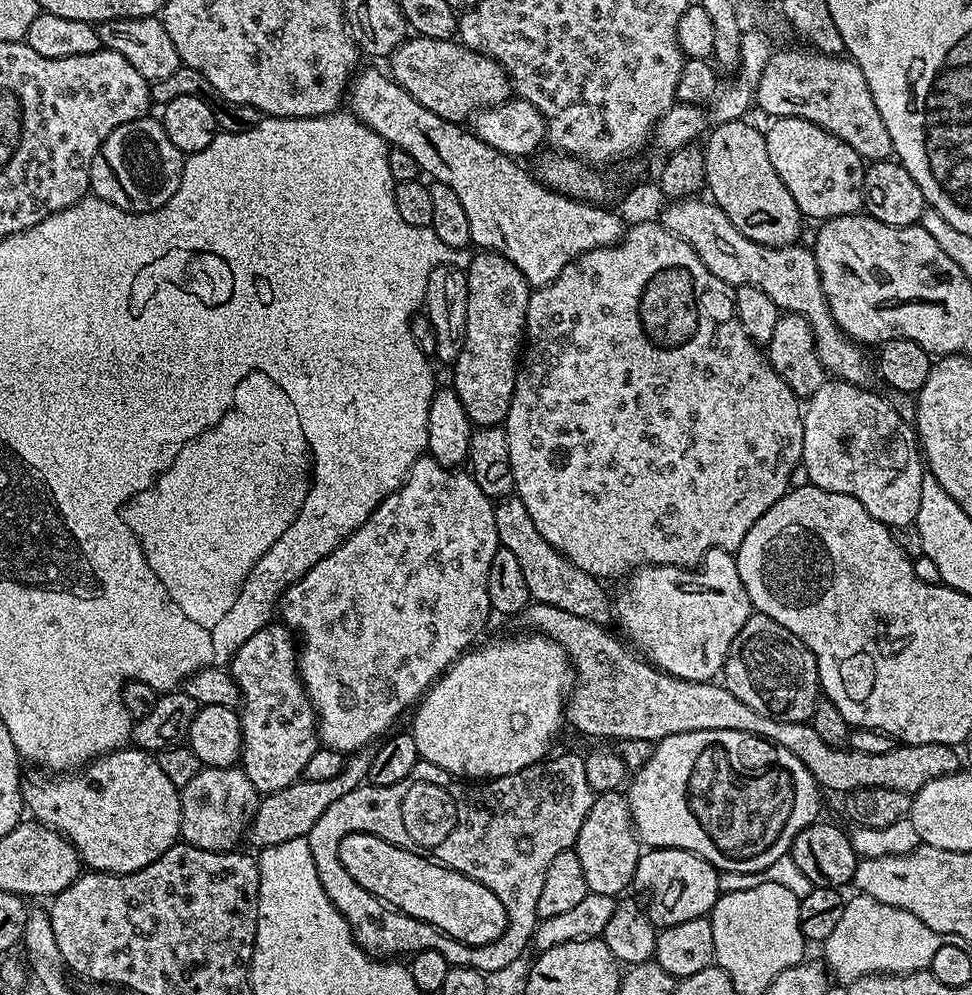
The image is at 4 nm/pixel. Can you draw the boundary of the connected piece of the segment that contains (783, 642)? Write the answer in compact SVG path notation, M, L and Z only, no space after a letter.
M756 612L748 617L746 626L738 630L738 638L730 646L722 669L722 683L725 688L746 702L750 710L782 722L803 724L811 721L816 701L821 695L820 679L814 654L790 634L786 626L778 626L774 618Z

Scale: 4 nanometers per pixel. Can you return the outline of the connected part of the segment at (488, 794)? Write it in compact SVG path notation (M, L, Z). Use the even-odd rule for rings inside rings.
M554 756L526 766L521 772L499 776L487 782L465 782L430 762L420 760L414 770L402 778L402 782L394 782L394 786L377 786L365 782L359 788L350 790L350 794L342 794L338 802L328 807L326 814L314 822L314 830L310 830L306 837L310 846L310 858L314 858L314 870L318 870L318 882L322 882L326 898L330 898L342 918L346 918L362 951L377 958L404 958L400 956L407 957L422 950L438 950L438 954L446 958L449 966L473 968L485 974L502 970L510 962L521 959L525 955L524 951L529 951L532 935L540 920L538 897L542 881L546 878L546 869L550 867L550 862L554 862L557 854L575 845L578 830L582 830L582 822L586 820L594 799L590 782L586 782L584 756ZM355 832L382 836L386 842L396 847L427 856L466 877L480 881L482 886L488 887L498 896L505 907L508 919L505 932L488 945L466 945L434 925L407 916L363 889L339 860L339 843Z

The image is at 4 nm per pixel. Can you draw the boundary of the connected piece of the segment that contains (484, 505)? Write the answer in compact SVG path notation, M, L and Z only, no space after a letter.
M429 454L419 456L414 466L410 466L408 477L404 479L400 489L391 492L372 511L370 518L366 518L366 522L362 522L362 526L354 530L354 534L347 536L333 552L322 558L322 562L315 564L303 578L284 591L278 605L278 616L298 637L300 680L312 700L313 708L316 709L320 739L327 747L351 754L367 749L367 744L371 740L379 741L400 714L423 697L424 693L451 668L452 663L460 659L465 649L477 643L476 635L483 630L484 623L492 612L490 594L486 590L486 578L490 574L490 561L493 560L496 549L501 547L494 522L495 513L494 501L482 494L482 490L478 490L478 482L474 482L474 478L467 471L440 465Z

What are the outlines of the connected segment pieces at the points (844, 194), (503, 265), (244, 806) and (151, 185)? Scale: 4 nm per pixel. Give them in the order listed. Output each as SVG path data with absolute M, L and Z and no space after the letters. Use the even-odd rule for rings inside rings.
M789 116L775 117L764 137L770 162L778 170L778 178L786 182L786 190L794 194L801 217L823 222L839 216L854 216L861 211L866 161L842 142L842 138L822 130L814 122L806 122L806 118Z
M477 251L466 271L468 301L464 345L456 363L451 365L450 387L476 428L494 428L503 425L510 410L522 345L526 340L530 286L522 270L497 252Z
M203 767L180 789L180 834L183 843L211 852L239 849L252 826L261 799L261 793L256 791L254 782L246 778L243 767Z
M152 119L126 122L126 126L118 126L118 130L111 132L106 142L102 142L90 166L88 187L91 195L127 212L153 212L174 198L182 182L186 156L174 146L174 142L170 142L163 123Z

